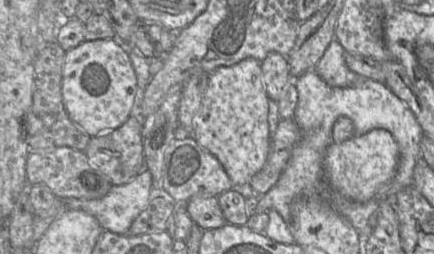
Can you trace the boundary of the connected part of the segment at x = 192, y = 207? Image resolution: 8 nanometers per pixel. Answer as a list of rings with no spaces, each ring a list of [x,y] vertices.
[[[193,197],[185,204],[185,211],[202,230],[218,229],[226,224],[217,197]]]

